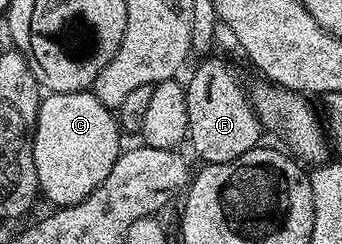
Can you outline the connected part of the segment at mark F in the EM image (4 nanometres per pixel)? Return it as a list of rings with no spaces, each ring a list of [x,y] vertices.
[[[209,56],[192,73],[192,78],[186,81],[184,94],[186,95],[186,111],[188,112],[187,144],[201,157],[201,162],[213,165],[214,163],[230,163],[230,159],[238,159],[238,155],[246,155],[246,151],[257,148],[261,144],[260,133],[262,126],[256,118],[256,111],[246,89],[232,78],[232,73],[216,58]]]

